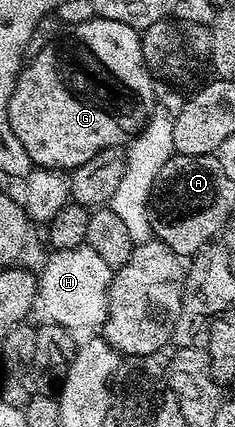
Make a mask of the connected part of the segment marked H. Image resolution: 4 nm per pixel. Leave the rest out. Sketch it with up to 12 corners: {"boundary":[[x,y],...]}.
{"boundary":[[89,247],[52,251],[40,309],[67,328],[107,319],[113,269]]}

